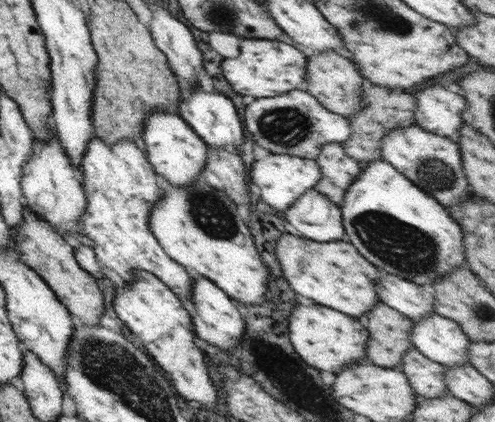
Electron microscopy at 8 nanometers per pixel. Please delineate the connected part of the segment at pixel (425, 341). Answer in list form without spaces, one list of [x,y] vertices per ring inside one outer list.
[[[436,313],[422,317],[417,321],[413,321],[409,335],[414,348],[429,360],[439,362],[440,365],[448,368],[470,364],[468,348],[470,348],[471,340],[462,332],[460,325],[449,318],[444,318]]]

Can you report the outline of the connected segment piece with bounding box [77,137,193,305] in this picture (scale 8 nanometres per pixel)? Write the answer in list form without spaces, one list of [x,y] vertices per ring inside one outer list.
[[[97,137],[86,146],[81,160],[81,183],[86,204],[79,218],[81,234],[90,238],[96,258],[131,283],[136,269],[158,277],[185,305],[191,302],[193,274],[170,258],[149,227],[149,214],[156,201],[163,197],[161,178],[148,162],[143,147],[130,140],[120,140],[114,146],[104,144]]]

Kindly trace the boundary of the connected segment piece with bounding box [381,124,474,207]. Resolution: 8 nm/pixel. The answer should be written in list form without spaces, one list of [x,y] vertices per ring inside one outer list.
[[[417,124],[396,126],[389,130],[382,138],[381,158],[414,181],[422,192],[442,203],[442,206],[458,204],[462,199],[474,195],[463,171],[459,145],[450,138],[432,134]]]

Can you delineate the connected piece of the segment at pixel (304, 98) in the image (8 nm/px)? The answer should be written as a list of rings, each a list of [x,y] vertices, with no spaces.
[[[290,90],[280,96],[255,99],[246,105],[244,124],[256,144],[271,153],[312,160],[316,160],[322,146],[332,142],[342,144],[352,136],[349,120],[322,106],[307,90]]]

